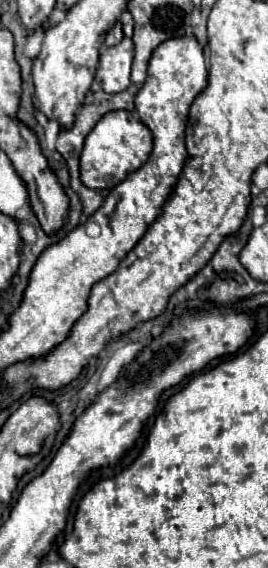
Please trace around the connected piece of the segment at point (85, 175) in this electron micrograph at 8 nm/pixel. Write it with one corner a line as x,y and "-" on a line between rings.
112,110
104,114
94,130
86,136
84,150
80,156
80,178
92,190
112,190
122,182
132,170
140,168
152,150
152,134
146,124
142,124
134,112

